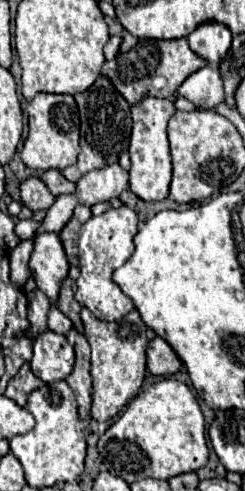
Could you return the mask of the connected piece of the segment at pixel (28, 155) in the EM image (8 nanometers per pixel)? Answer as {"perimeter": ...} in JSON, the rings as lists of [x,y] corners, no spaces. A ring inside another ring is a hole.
{"perimeter":[[[36,94],[32,102],[26,106],[28,112],[28,138],[22,146],[20,158],[22,162],[36,172],[44,170],[64,170],[76,162],[78,156],[78,138],[80,138],[80,120],[78,108],[72,96],[68,94]]]}

